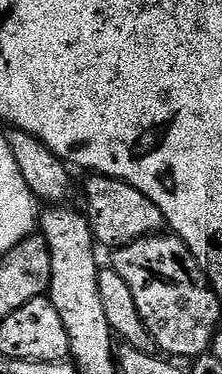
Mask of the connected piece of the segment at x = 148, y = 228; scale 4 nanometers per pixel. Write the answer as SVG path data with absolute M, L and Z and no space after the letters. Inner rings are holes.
M91 174L87 179L90 180L86 183L86 207L90 211L86 211L91 233L102 247L126 247L132 241L163 230L164 220L160 209L148 197L144 197L140 189L107 175Z

